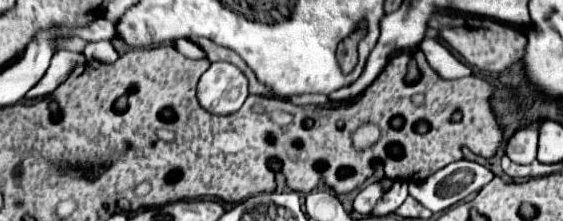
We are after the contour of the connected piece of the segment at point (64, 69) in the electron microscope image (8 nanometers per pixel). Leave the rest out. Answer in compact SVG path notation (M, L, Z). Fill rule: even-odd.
M61 49L59 53L55 53L55 59L51 61L47 73L43 75L43 79L27 93L27 99L35 99L35 97L45 97L51 91L55 91L75 69L75 65L85 65L85 55L83 53L75 53L75 51L65 51Z

